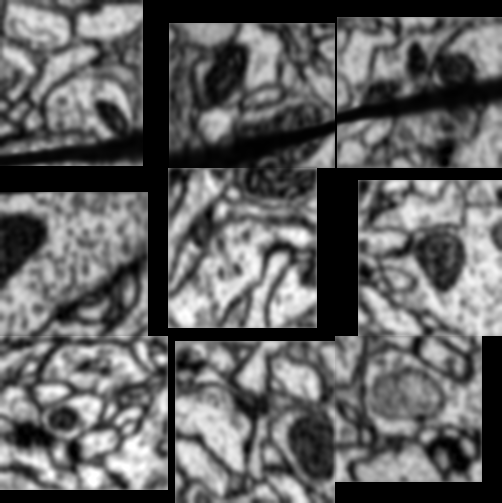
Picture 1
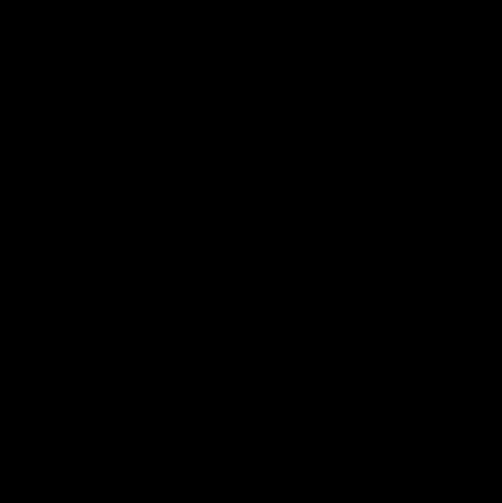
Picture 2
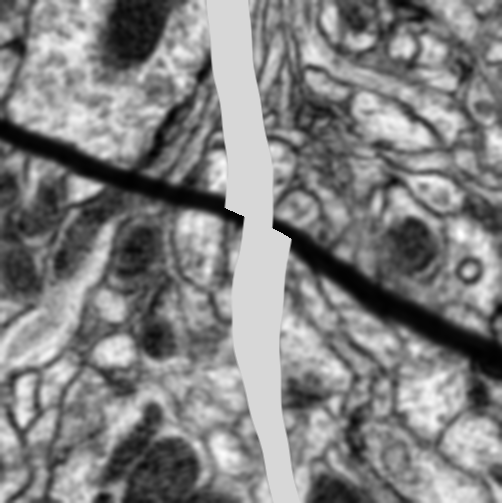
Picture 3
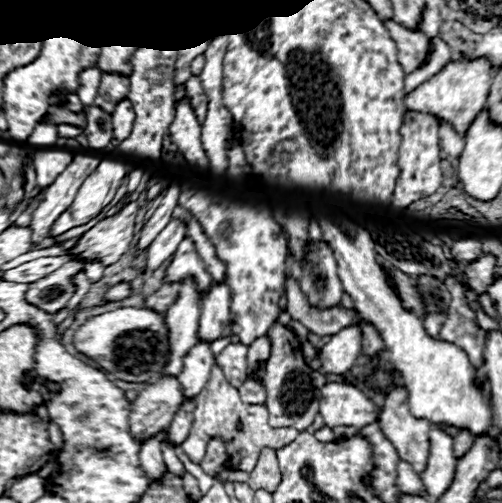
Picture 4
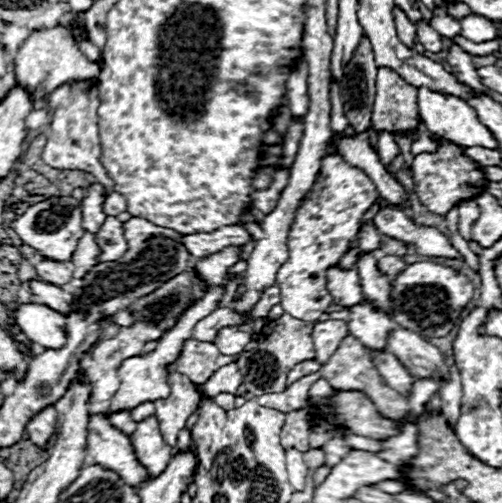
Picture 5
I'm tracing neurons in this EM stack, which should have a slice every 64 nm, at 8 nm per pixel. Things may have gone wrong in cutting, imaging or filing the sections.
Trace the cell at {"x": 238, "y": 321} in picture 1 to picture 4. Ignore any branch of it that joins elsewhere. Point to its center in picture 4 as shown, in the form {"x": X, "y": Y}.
{"x": 165, "y": 244}

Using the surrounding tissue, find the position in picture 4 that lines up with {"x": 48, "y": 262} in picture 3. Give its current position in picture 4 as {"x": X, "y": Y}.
{"x": 403, "y": 288}

